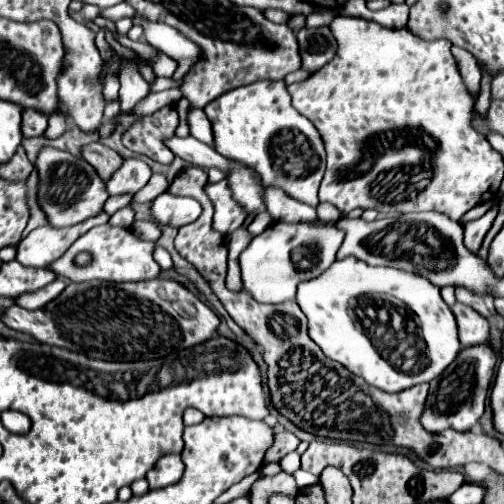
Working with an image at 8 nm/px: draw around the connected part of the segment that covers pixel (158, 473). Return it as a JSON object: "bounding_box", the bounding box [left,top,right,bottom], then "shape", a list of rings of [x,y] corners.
{"bounding_box":[146,453,184,489],"shape":[[[170,453],[158,461],[158,465],[148,473],[146,479],[150,483],[150,489],[164,489],[168,485],[178,483],[182,475],[184,475],[184,463],[180,455]]]}

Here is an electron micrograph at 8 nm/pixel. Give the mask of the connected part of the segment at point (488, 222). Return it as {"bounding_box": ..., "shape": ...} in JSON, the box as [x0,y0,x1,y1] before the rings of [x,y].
{"bounding_box":[464,201,498,253],"shape":[[[498,201],[480,219],[470,221],[470,223],[464,225],[464,245],[468,245],[468,249],[472,249],[472,253],[478,253],[480,251],[482,239],[488,233],[488,229],[492,227],[496,215],[498,215]]]}

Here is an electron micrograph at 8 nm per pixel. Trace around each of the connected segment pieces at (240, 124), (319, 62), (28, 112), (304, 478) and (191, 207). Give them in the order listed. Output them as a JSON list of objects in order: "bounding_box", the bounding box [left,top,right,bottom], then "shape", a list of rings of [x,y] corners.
[{"bounding_box":[204,81,326,207],"shape":[[[256,81],[232,89],[204,107],[214,131],[214,147],[220,155],[252,167],[266,187],[282,189],[286,195],[310,207],[318,205],[318,185],[326,167],[326,153],[314,125],[292,105],[284,81]]]},{"bounding_box":[296,27,336,71],"shape":[[[316,27],[316,29],[300,29],[296,33],[302,69],[304,71],[318,71],[324,67],[336,53],[336,41],[330,35],[328,27]]]},{"bounding_box":[20,109,48,137],"shape":[[[24,109],[22,113],[22,123],[20,123],[20,131],[22,137],[38,137],[44,133],[48,123],[48,117],[36,109]]]},{"bounding_box":[293,469,319,489],"shape":[[[299,469],[293,475],[295,480],[297,481],[297,485],[299,489],[304,487],[308,487],[310,485],[316,484],[319,482],[319,477],[314,476],[310,472]]]},{"bounding_box":[152,193,202,227],"shape":[[[162,193],[152,201],[152,215],[170,227],[182,227],[200,217],[202,207],[196,199],[190,197],[174,197],[170,193]]]}]

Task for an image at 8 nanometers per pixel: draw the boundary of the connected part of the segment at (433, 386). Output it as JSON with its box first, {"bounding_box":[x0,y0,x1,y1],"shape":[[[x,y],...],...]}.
{"bounding_box":[420,345,498,433],"shape":[[[476,345],[472,349],[462,349],[460,357],[430,383],[430,393],[420,417],[422,427],[428,433],[442,433],[444,429],[454,429],[458,433],[472,431],[484,413],[484,401],[488,385],[494,375],[494,365],[498,357],[490,345]]]}

